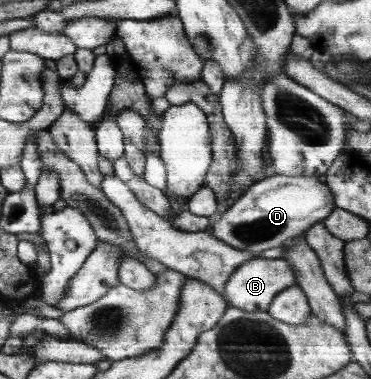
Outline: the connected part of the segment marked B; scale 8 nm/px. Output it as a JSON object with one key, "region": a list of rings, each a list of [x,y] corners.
{"region":[[[253,259],[239,267],[238,271],[231,275],[225,285],[223,295],[229,306],[256,312],[268,311],[271,302],[279,293],[289,286],[297,285],[297,275],[294,265],[290,261],[279,259]]]}

